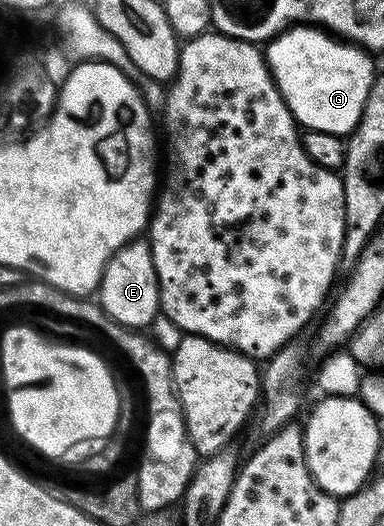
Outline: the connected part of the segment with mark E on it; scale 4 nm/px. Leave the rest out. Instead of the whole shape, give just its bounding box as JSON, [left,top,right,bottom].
[98,239,160,331]

